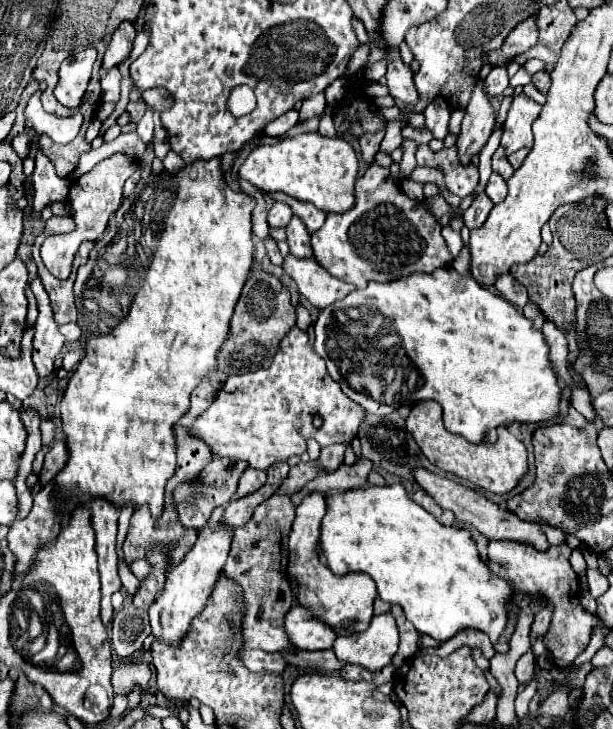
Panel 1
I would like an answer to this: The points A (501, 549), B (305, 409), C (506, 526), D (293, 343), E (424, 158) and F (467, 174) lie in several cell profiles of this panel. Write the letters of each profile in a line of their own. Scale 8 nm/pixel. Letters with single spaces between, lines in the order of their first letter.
A
B D
C
E F

